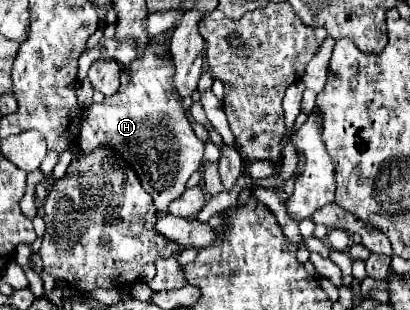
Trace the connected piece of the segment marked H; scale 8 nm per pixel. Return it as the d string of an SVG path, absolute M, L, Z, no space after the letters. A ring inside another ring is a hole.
M116 37L100 39L80 56L78 80L87 77L92 63L102 59L115 60L122 65L121 86L116 94L106 97L102 105L91 105L85 109L80 145L86 153L104 145L116 149L140 177L140 183L144 191L150 193L154 207L164 213L168 205L184 193L186 181L200 169L204 153L204 141L194 135L190 121L186 119L182 99L176 95L176 89L172 89L172 57L168 47L148 43L146 49L136 49L136 41L128 37L122 41Z

